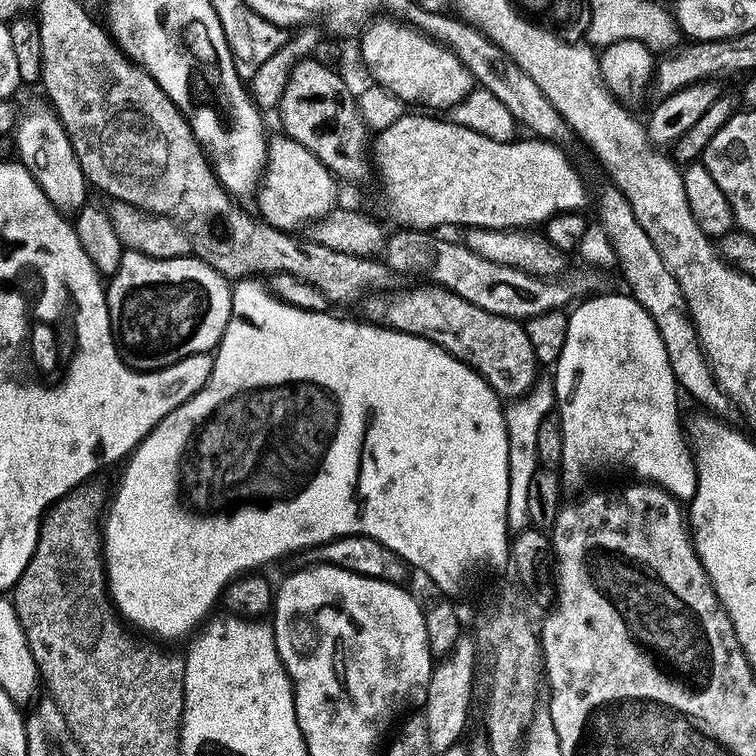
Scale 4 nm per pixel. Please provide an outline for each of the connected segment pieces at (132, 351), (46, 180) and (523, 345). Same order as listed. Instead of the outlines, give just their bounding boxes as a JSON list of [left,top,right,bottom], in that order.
[[106,251,232,372],[15,107,90,214],[362,282,538,402]]

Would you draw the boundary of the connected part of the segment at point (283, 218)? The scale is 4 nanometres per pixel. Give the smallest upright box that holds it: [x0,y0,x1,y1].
[258,134,337,232]

